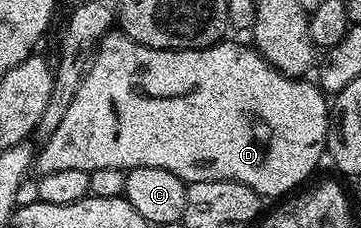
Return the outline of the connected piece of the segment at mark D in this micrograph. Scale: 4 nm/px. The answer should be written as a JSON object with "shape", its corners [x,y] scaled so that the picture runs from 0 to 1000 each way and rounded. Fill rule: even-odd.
{"shape":[[[305,145],[269,193],[266,228],[235,316],[230,355],[175,509],[163,531],[163,566],[122,614],[125,627],[97,680],[97,732],[114,768],[163,759],[163,741],[230,741],[233,750],[346,750],[363,732],[427,732],[463,741],[463,759],[485,759],[485,776],[512,789],[515,807],[551,794],[651,794],[693,820],[709,855],[803,851],[809,820],[831,825],[845,781],[889,715],[889,680],[903,675],[911,618],[911,531],[917,518],[917,452],[903,404],[892,399],[875,360],[853,364],[845,338],[781,329],[765,294],[723,246],[698,202],[665,206],[657,189],[615,180],[590,206],[565,206],[560,224],[443,224],[407,197],[357,171],[343,145]]]}

